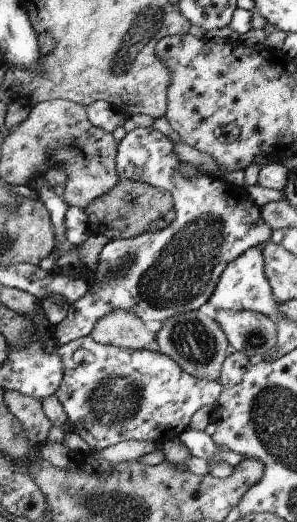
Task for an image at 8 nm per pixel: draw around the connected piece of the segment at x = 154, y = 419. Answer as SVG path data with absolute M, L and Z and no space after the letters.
M87 335L59 345L57 354L63 362L63 380L55 394L67 414L71 431L79 434L94 452L123 440L147 440L155 442L158 447L162 447L165 442L178 440L189 427L191 416L203 406L213 407L223 390L218 380L191 376L157 349L131 350L102 345Z

